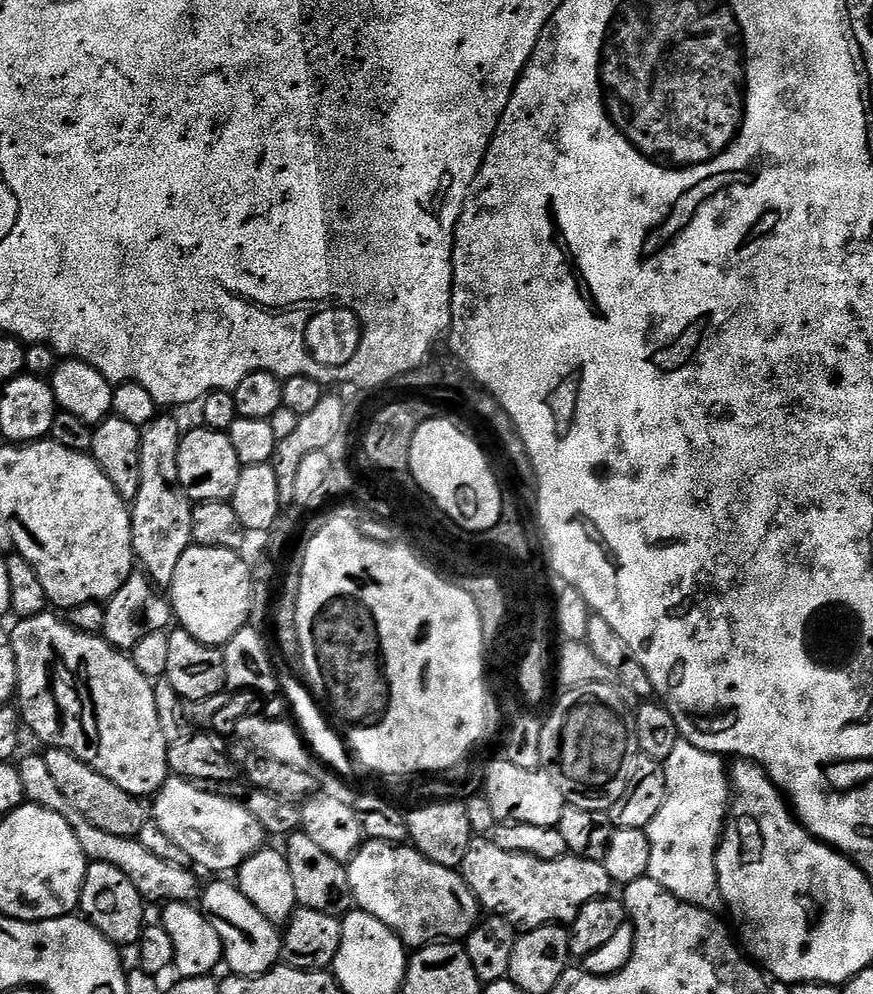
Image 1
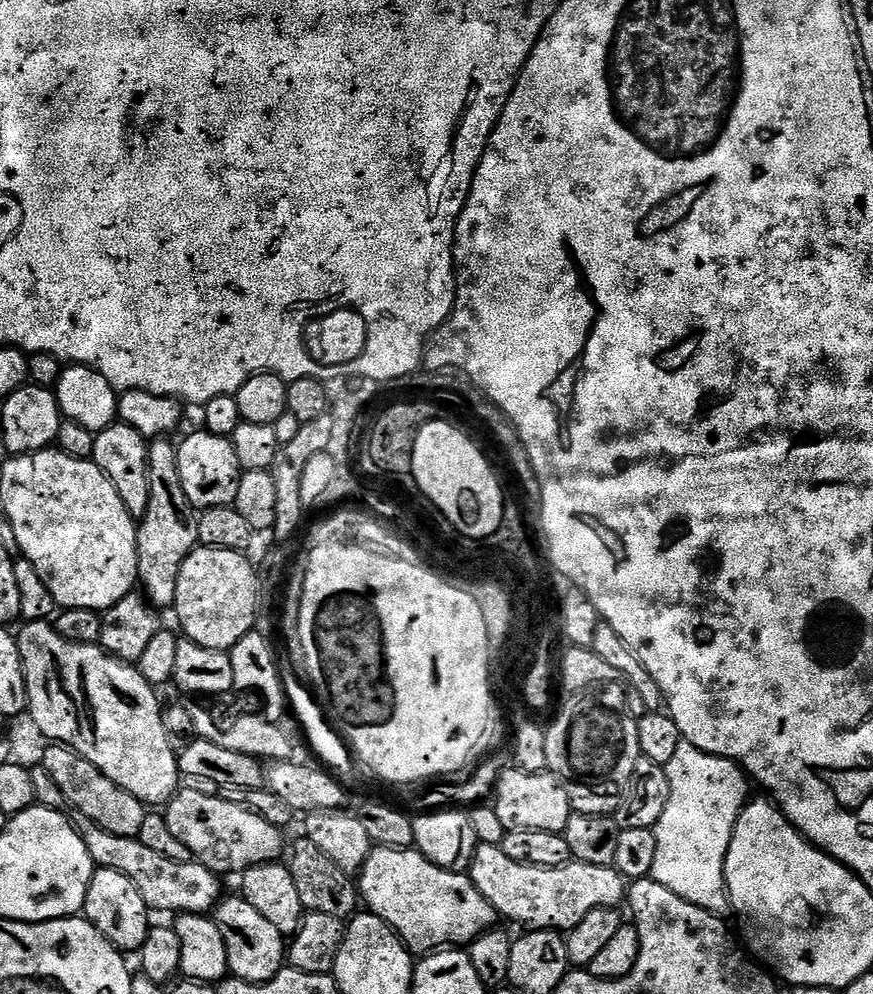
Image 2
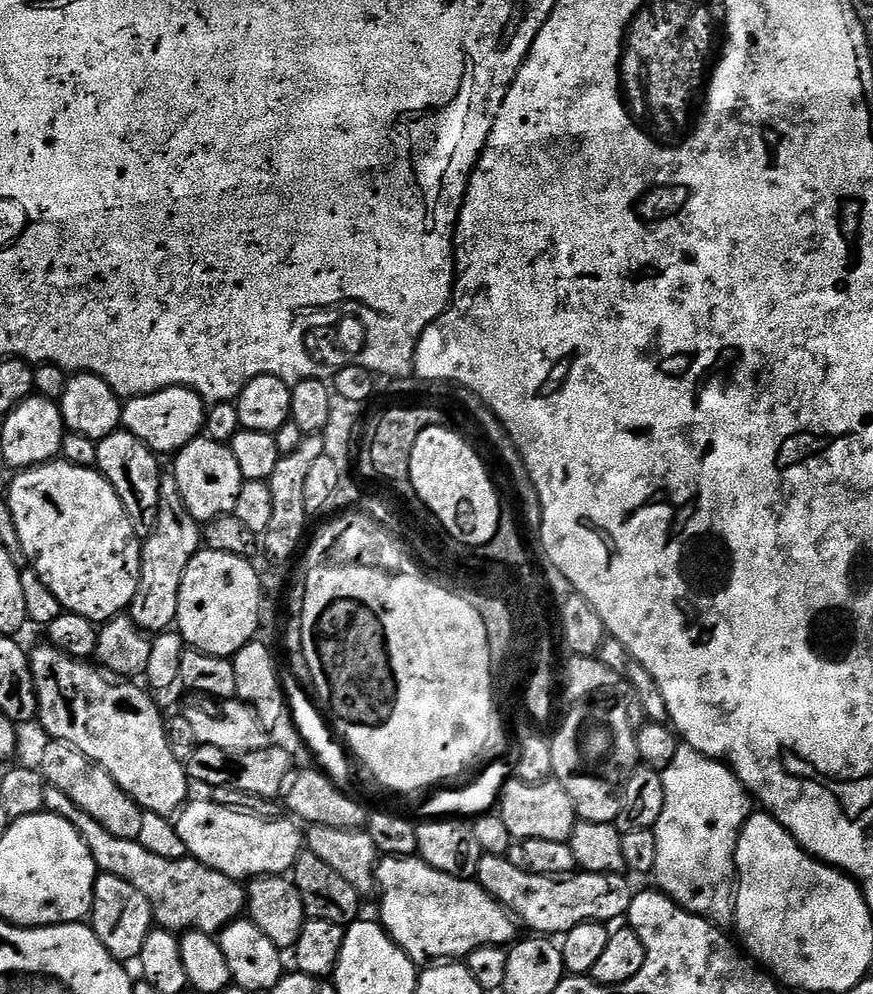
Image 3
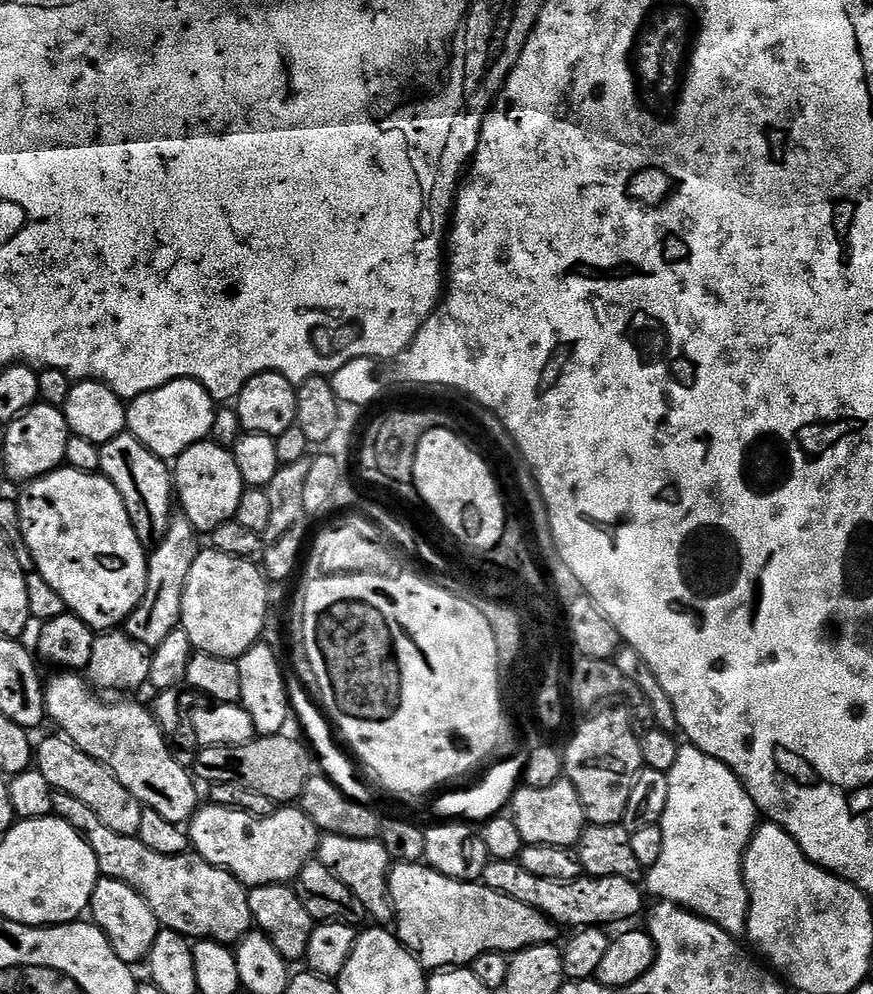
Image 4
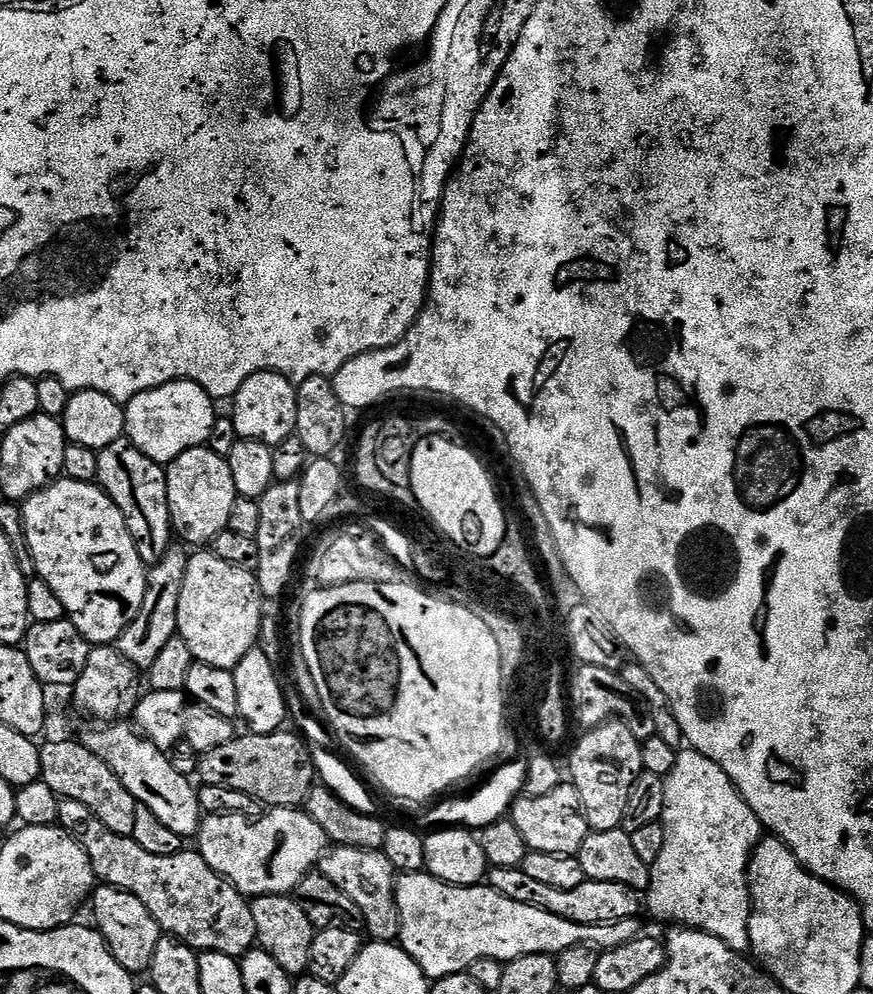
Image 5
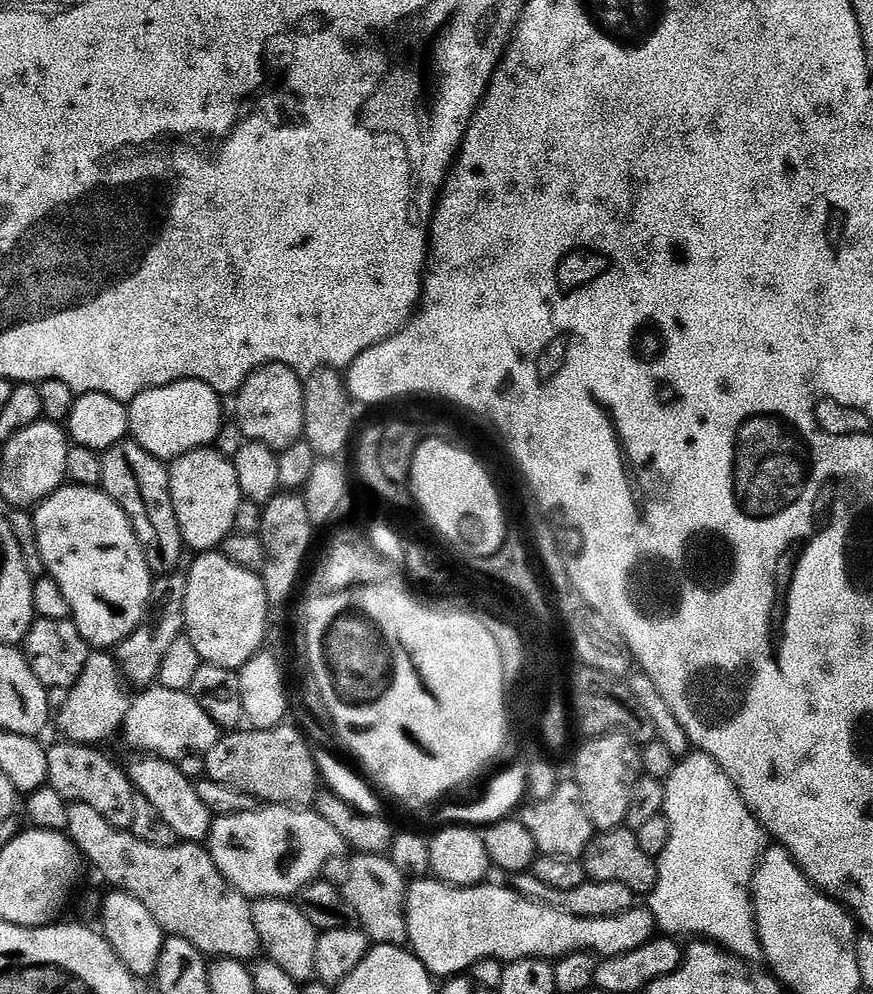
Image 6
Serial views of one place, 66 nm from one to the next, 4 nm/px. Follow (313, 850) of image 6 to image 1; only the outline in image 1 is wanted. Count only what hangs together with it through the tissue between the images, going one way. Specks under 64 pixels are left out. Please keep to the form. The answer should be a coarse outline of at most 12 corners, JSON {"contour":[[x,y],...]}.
{"contour":[[170,778],[155,824],[212,874],[265,847],[246,806]]}

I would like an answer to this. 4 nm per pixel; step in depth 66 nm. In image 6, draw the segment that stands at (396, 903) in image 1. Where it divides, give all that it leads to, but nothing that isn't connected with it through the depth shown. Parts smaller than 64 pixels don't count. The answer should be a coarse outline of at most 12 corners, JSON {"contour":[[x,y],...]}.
{"contour":[[409,883],[407,947],[433,977],[482,958],[646,946],[637,906],[582,918],[492,883]]}

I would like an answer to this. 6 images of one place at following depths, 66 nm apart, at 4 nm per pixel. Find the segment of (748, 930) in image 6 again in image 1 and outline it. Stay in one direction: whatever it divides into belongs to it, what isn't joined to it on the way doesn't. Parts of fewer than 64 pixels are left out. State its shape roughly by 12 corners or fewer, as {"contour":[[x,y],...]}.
{"contour":[[683,738],[662,763],[648,877],[719,913],[729,765]]}

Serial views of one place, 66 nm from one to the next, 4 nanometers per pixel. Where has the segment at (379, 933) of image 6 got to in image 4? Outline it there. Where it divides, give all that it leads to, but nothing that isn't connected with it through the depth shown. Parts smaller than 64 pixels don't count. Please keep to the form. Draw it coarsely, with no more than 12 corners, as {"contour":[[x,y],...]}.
{"contour":[[379,838],[317,839],[315,859],[377,925],[393,919]]}

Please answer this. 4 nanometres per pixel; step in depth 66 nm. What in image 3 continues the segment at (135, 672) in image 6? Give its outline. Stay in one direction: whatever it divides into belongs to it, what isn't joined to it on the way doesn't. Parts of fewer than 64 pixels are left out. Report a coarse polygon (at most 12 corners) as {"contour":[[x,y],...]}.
{"contour":[[160,477],[158,522],[140,549],[130,615],[149,634],[175,625],[182,574],[202,524],[176,477]]}

